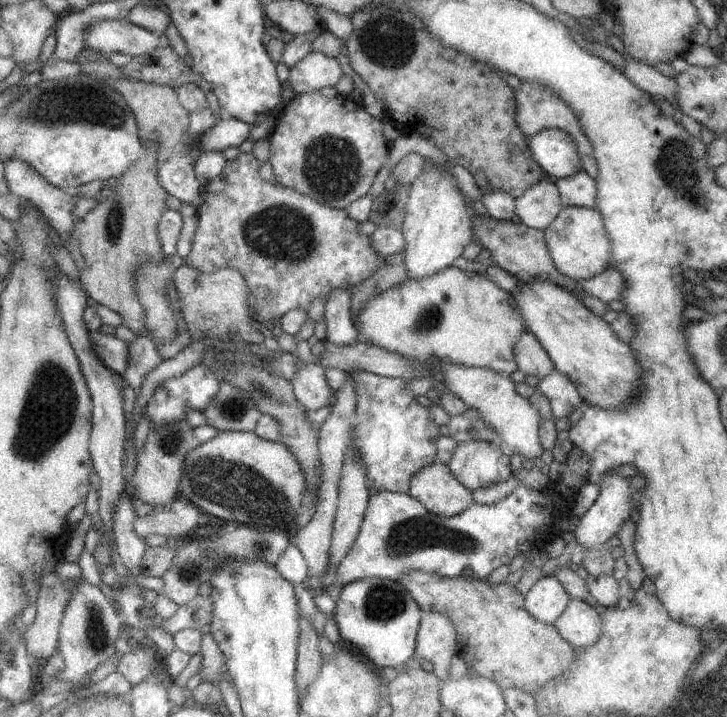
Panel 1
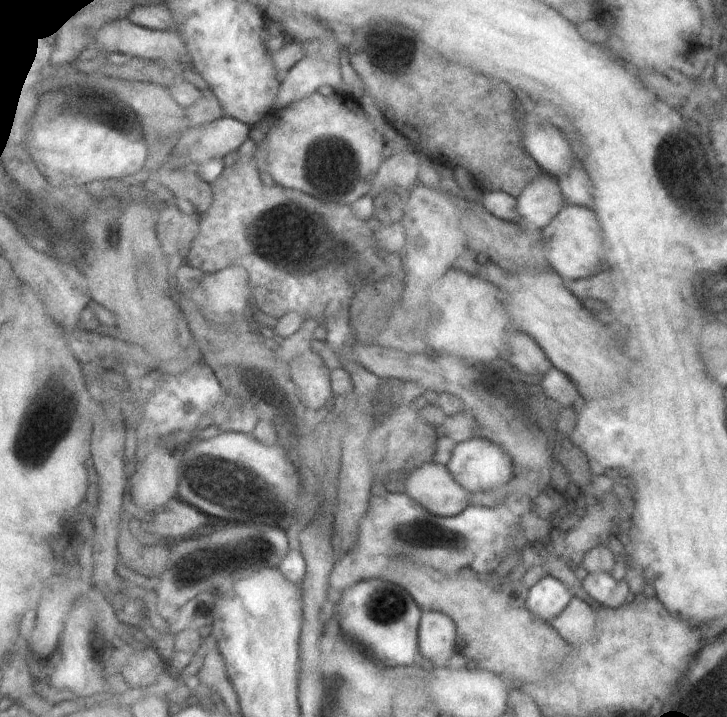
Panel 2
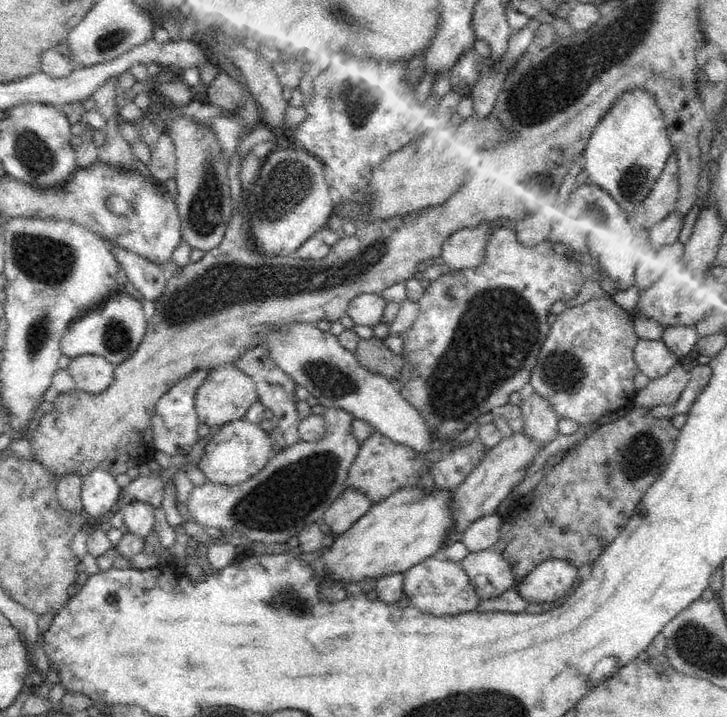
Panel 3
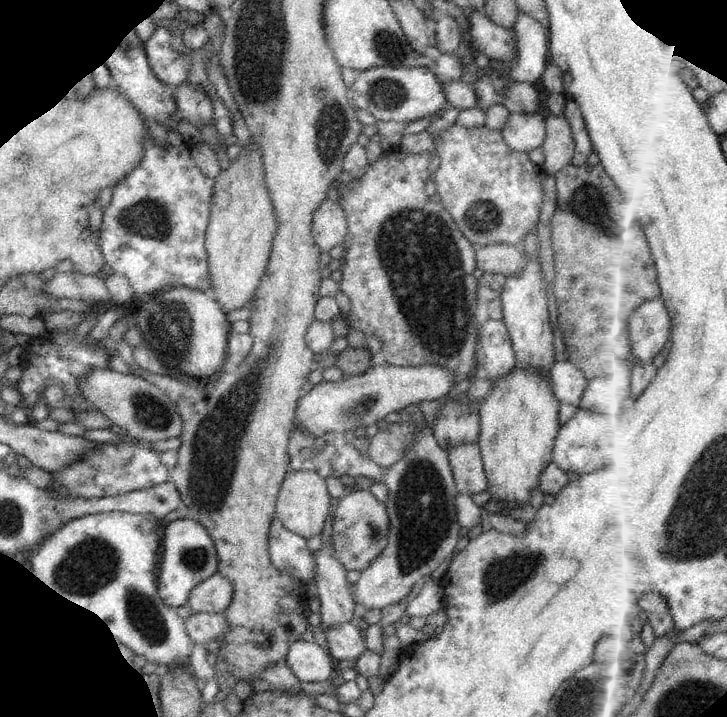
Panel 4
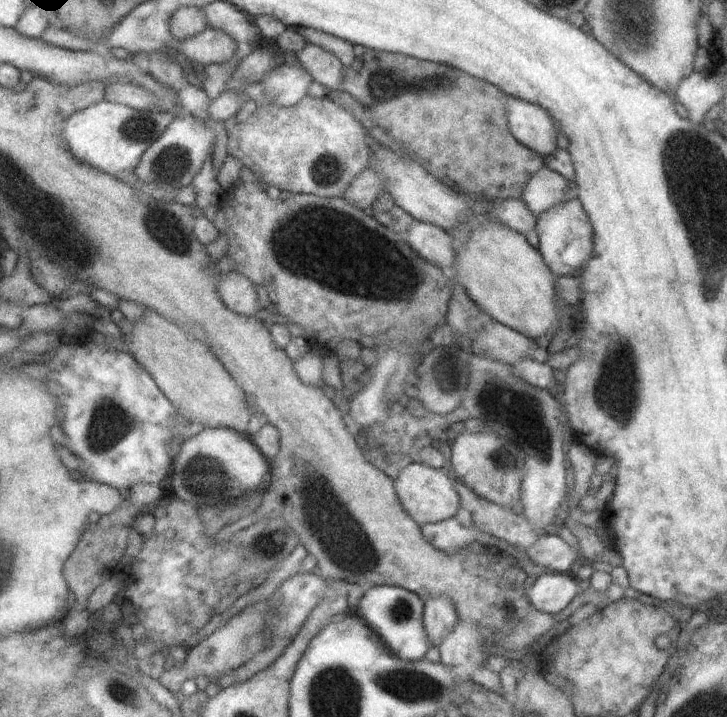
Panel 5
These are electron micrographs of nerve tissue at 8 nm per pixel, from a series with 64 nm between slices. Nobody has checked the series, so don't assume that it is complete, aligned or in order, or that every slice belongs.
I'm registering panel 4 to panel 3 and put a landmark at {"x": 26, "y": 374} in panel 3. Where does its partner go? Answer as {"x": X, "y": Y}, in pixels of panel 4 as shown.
{"x": 169, "y": 649}

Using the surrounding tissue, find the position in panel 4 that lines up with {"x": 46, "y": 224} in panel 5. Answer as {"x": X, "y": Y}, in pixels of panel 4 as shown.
{"x": 257, "y": 38}

